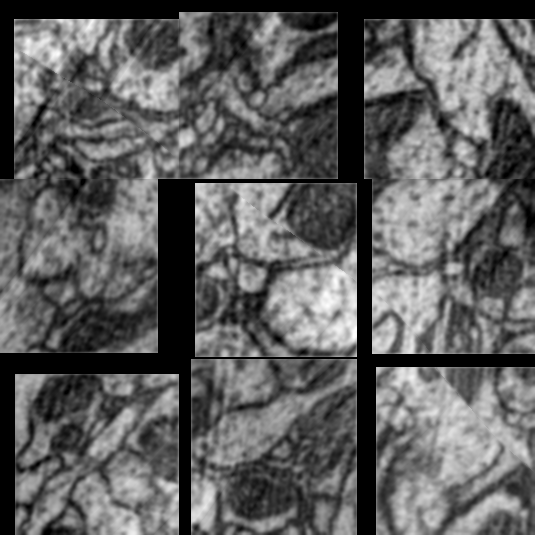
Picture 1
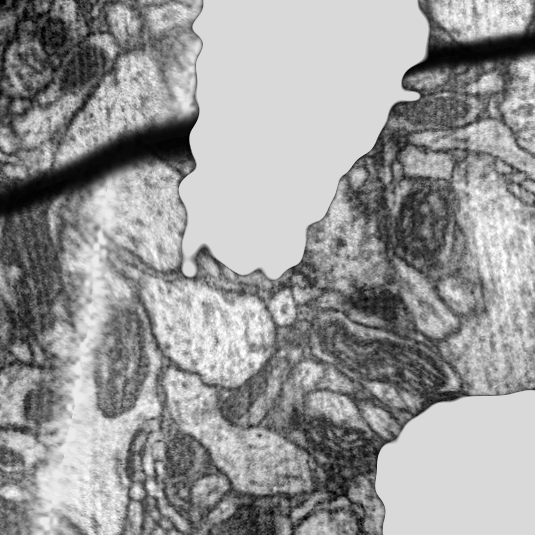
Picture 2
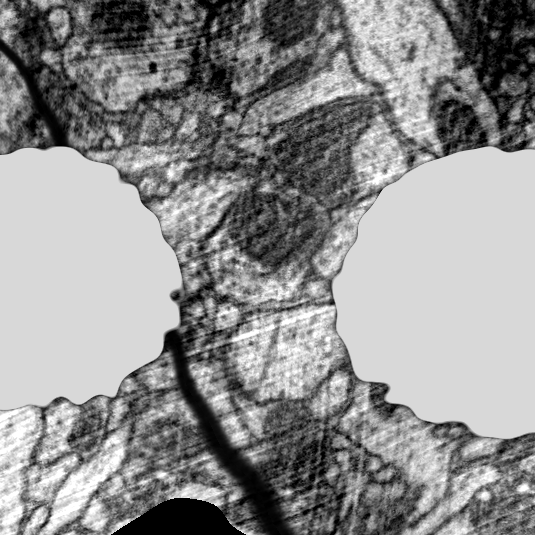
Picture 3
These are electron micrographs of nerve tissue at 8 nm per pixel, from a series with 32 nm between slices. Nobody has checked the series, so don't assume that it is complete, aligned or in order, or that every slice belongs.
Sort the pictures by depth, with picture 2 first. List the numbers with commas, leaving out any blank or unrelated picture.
2, 1, 3

